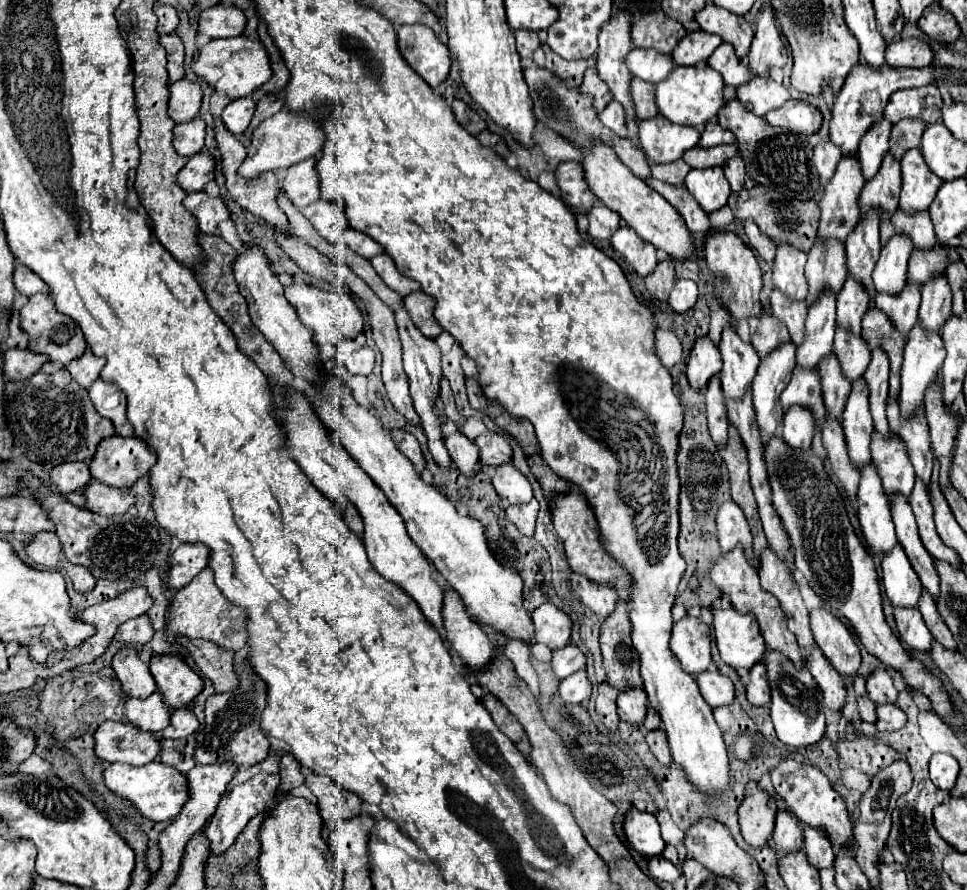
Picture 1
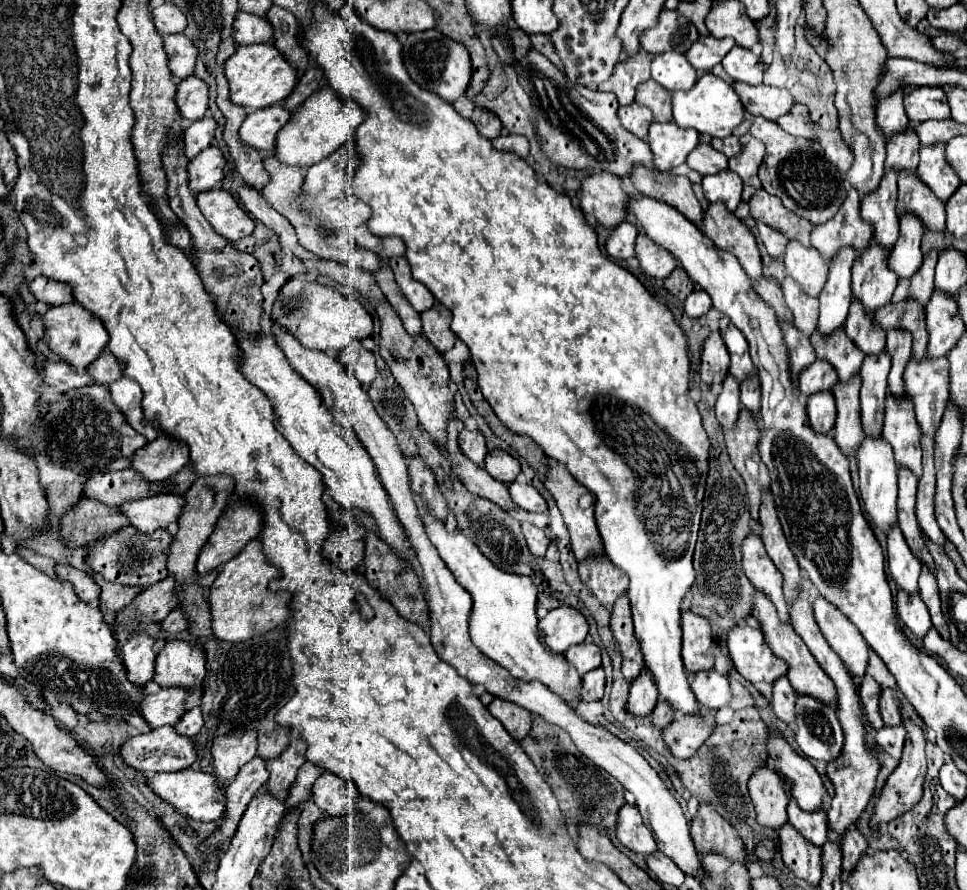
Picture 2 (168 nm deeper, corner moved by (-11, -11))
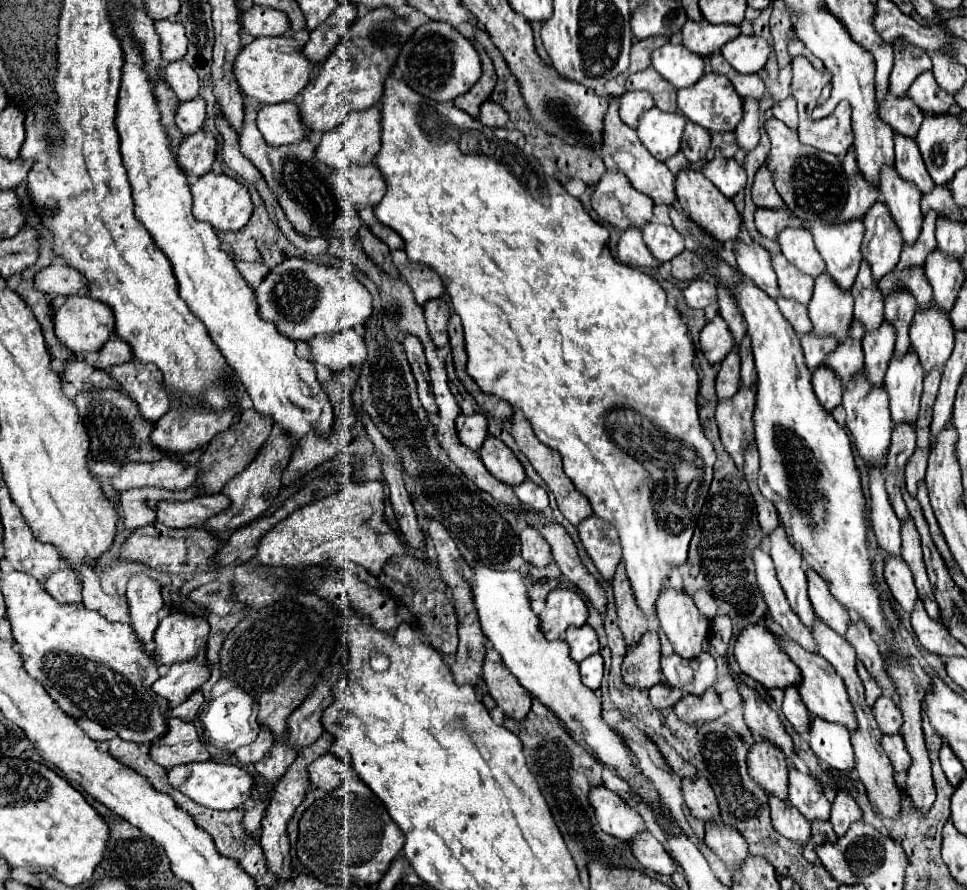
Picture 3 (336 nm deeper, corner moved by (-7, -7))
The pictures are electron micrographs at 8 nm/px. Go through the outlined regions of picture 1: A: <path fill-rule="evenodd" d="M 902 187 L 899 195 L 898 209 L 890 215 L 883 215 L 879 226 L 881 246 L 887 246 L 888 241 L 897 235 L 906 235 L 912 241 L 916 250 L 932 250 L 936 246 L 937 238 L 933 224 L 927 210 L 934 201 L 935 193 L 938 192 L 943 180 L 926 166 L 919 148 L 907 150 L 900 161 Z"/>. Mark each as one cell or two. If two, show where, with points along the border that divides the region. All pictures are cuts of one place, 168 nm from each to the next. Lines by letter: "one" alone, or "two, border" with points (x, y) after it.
A: two, border (898, 209), (905, 213), (926, 211)

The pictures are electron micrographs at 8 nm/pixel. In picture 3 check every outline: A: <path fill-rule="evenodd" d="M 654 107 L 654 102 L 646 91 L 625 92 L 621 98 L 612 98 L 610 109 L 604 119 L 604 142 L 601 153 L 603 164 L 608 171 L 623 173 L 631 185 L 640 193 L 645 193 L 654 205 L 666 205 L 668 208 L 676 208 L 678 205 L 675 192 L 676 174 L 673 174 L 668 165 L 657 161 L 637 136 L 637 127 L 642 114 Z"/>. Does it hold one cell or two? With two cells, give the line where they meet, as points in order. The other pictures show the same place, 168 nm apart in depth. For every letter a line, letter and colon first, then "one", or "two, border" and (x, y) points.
A: two, border (619, 98), (617, 104), (618, 117), (635, 130)

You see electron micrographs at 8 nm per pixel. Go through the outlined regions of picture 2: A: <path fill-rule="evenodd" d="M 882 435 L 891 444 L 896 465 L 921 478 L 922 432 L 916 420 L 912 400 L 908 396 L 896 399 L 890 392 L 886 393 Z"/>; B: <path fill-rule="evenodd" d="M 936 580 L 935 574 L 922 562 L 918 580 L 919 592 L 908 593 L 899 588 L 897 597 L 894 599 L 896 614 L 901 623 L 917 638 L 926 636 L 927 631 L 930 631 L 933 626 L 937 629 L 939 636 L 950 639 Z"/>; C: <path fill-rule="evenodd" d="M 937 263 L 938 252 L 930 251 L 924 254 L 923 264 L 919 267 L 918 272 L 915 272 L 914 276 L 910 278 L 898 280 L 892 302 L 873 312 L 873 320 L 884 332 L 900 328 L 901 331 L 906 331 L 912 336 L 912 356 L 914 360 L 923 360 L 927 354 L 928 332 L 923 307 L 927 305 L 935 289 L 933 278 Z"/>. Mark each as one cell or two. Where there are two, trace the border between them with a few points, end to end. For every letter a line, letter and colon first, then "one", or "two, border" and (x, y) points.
A: one
B: two, border (918, 593), (920, 599), (927, 607), (932, 625)
C: two, border (892, 303), (899, 303), (904, 299), (911, 298), (922, 307)

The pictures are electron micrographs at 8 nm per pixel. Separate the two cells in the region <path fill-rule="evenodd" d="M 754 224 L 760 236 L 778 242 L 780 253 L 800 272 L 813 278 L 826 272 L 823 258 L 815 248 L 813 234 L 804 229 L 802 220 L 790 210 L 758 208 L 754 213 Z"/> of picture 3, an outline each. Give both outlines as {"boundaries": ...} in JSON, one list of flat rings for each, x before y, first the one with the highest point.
{"boundaries":[[[758,208,754,213,754,224,760,236,775,241,783,229,802,226,802,220,798,219,790,210,782,212]],[[803,226,787,227,779,233,776,241,780,245,780,253,800,272,813,278,819,278,826,272,823,258,815,248,813,234,809,229]]]}

